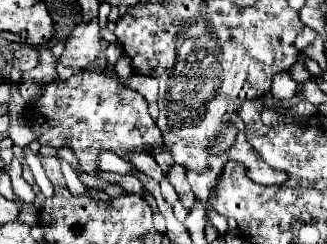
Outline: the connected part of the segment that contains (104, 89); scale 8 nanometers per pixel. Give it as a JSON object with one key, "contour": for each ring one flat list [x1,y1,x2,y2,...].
{"contour":[[80,70,68,80,54,80,42,88,42,94,30,102,30,128,42,146,56,150,70,148,78,160,76,172,100,176,100,152,110,150,122,160,130,154,148,154,162,148,164,138,148,112,148,102,130,88,118,84,116,78,92,70]]}

